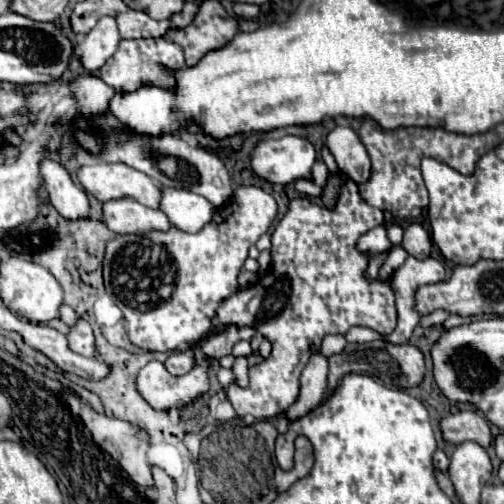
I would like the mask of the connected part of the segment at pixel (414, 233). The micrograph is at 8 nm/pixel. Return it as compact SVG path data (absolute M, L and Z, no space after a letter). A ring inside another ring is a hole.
M413 222L413 224L409 224L409 226L405 228L403 244L401 244L401 246L405 248L405 252L407 252L409 256L417 256L417 260L425 260L425 258L429 256L429 252L431 252L429 232L427 232L421 224Z

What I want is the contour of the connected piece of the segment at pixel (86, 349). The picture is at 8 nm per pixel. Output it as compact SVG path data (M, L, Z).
M79 318L77 324L71 328L67 340L69 340L69 348L71 348L73 352L81 354L81 356L93 358L93 356L99 354L99 352L97 352L97 346L95 346L93 330L91 330L91 326L89 326L83 318Z

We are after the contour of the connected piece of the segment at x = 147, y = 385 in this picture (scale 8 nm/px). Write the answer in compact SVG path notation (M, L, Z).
M205 358L185 376L173 376L161 362L149 362L137 376L137 392L155 410L183 410L209 390L211 360Z

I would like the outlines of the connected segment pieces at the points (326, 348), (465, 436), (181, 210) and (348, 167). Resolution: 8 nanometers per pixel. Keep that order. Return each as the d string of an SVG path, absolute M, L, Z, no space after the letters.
M327 336L323 340L323 346L321 346L321 354L323 356L335 356L335 354L341 354L347 346L347 340L343 336Z
M463 410L443 418L441 430L443 430L443 438L451 444L461 444L467 440L473 440L483 448L489 448L493 444L489 422L473 410Z
M163 188L161 210L167 214L169 222L183 232L199 232L205 224L211 222L215 206L209 204L203 196L193 192Z
M337 126L327 136L327 146L337 160L339 170L355 184L365 184L371 176L371 160L359 136L345 126Z

